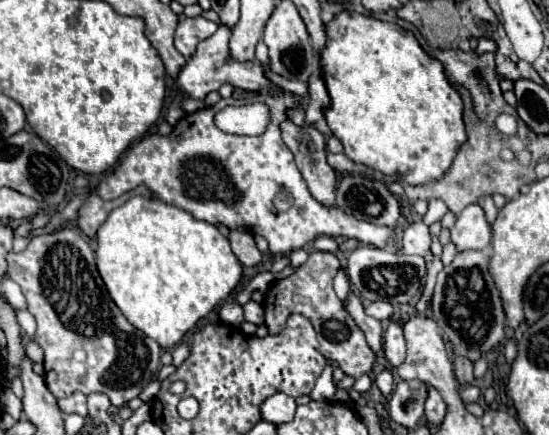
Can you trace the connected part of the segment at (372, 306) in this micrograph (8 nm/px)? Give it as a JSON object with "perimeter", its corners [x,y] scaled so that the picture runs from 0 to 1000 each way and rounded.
{"perimeter":[[[672,694],[665,703],[665,717],[687,736],[705,736],[716,722],[716,708],[709,694]]]}

